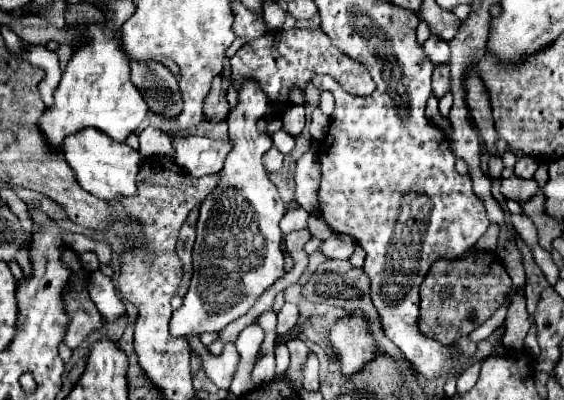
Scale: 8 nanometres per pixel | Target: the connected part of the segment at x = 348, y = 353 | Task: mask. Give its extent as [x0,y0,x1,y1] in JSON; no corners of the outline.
[329,314,379,374]

